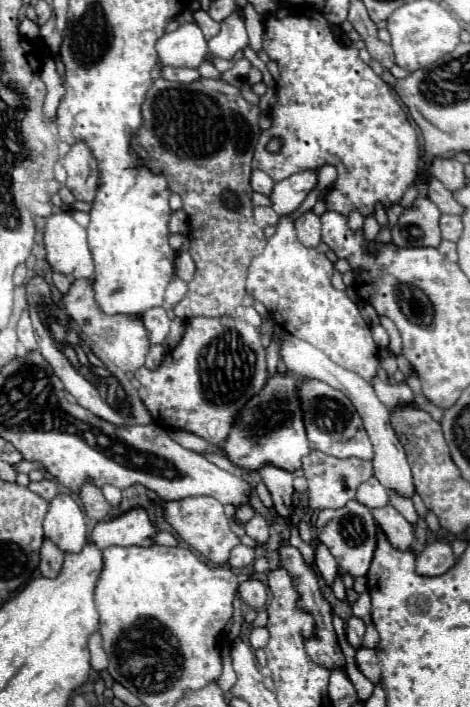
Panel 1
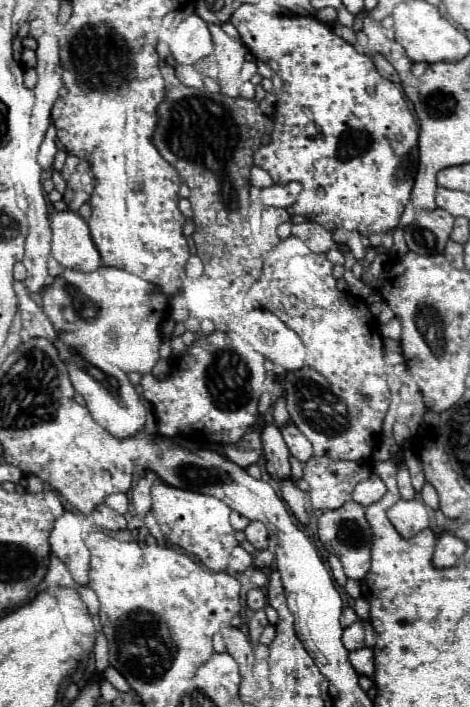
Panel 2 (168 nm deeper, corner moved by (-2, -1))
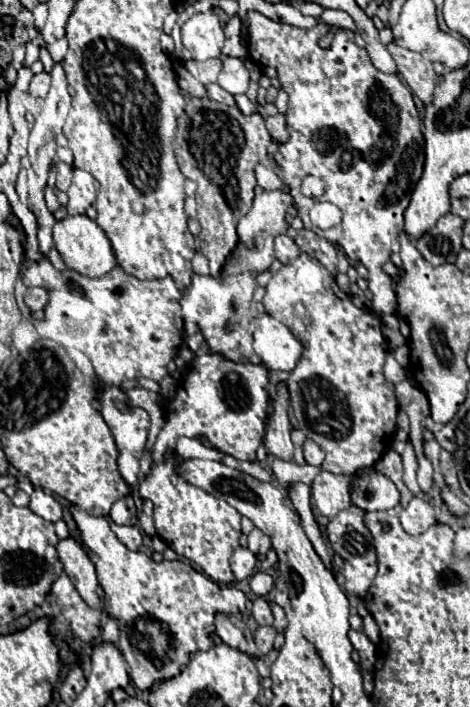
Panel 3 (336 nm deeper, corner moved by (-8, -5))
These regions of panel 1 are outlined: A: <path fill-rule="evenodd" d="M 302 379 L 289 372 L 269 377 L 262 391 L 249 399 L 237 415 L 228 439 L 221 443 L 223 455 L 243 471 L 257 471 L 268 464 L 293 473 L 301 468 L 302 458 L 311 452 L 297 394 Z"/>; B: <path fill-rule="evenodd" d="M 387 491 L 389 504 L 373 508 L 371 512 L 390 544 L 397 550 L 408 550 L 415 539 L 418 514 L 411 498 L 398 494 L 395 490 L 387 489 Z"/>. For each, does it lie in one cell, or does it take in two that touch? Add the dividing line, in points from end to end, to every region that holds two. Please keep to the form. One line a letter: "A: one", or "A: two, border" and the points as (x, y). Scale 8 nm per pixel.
A: one
B: two, border (389, 504), (393, 505), (414, 525)

